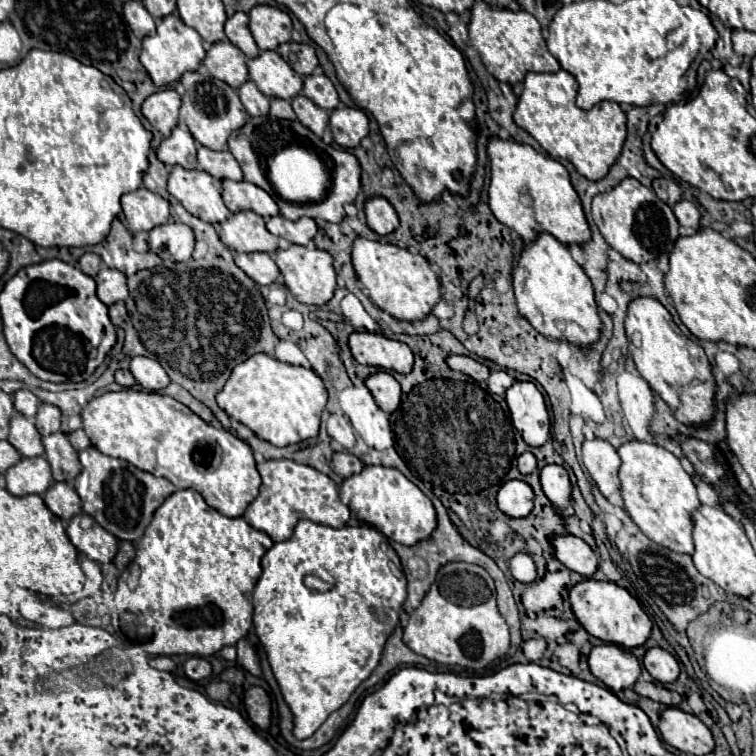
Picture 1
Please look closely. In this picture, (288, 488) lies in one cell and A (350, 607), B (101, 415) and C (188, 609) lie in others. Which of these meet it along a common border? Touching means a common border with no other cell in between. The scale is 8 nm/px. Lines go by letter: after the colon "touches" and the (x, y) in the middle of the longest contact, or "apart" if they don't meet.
A: touches (311, 522)
B: touches (257, 493)
C: touches (257, 528)

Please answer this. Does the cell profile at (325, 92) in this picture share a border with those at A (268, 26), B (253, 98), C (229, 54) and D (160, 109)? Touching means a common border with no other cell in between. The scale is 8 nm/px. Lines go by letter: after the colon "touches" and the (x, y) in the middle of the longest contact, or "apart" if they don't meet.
A: apart
B: apart
C: apart
D: apart

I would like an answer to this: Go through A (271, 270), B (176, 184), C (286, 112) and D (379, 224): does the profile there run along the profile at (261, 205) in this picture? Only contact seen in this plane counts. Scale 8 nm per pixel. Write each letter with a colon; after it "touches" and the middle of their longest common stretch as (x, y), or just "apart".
A: apart
B: touches (222, 198)
C: apart
D: apart

